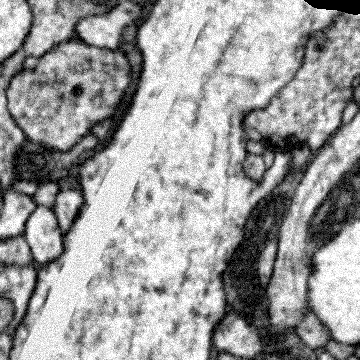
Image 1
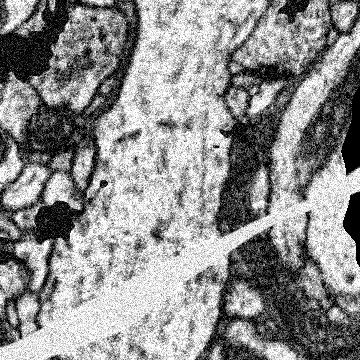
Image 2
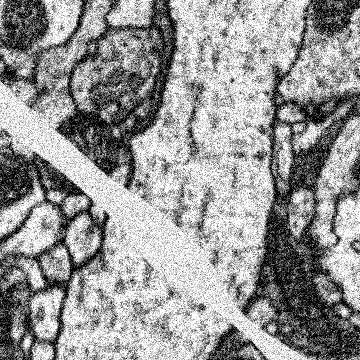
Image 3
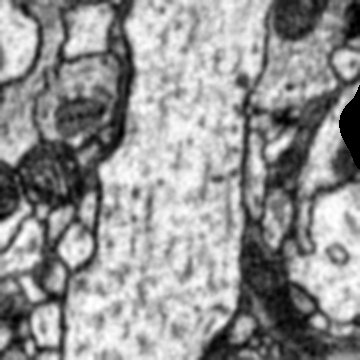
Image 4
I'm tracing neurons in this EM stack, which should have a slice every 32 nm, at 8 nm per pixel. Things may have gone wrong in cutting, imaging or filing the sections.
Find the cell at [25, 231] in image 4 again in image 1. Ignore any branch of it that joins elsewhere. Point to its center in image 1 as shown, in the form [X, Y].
[17, 207]

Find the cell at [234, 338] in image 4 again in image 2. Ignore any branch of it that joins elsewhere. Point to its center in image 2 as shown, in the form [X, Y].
[242, 299]

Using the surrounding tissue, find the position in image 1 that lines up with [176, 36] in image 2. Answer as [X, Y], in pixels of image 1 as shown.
[188, 90]

